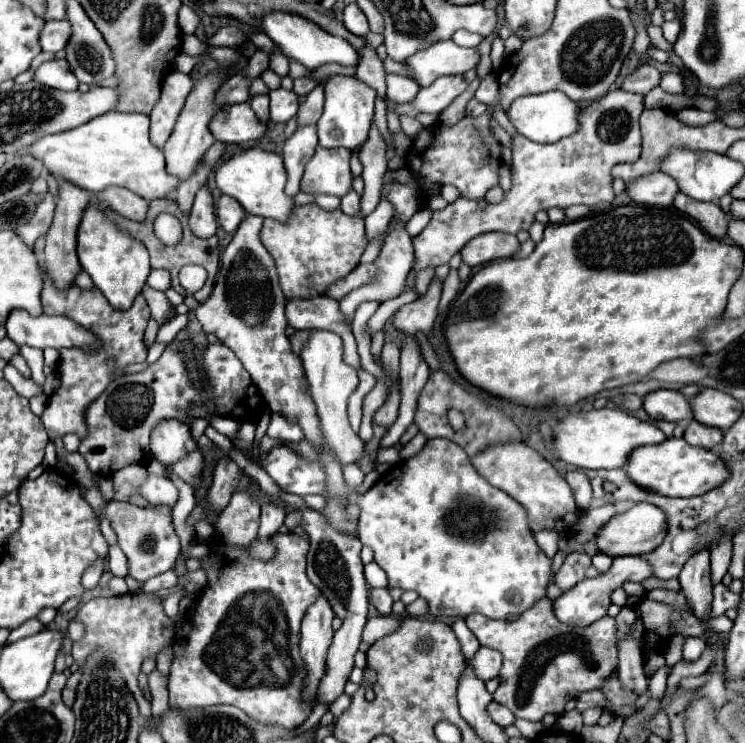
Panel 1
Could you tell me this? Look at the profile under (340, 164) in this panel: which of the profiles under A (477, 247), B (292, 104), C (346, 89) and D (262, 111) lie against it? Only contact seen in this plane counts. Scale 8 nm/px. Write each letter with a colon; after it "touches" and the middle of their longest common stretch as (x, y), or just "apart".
A: apart
B: apart
C: touches (335, 147)
D: apart

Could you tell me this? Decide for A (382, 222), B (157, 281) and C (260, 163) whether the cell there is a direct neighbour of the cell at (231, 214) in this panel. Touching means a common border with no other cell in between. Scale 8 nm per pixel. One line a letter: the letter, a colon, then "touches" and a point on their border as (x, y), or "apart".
A: apart
B: apart
C: touches (236, 201)

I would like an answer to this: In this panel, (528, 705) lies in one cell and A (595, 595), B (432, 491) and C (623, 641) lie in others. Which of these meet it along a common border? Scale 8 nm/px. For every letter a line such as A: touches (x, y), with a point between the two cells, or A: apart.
A: touches (572, 625)
B: touches (485, 616)
C: touches (616, 643)

